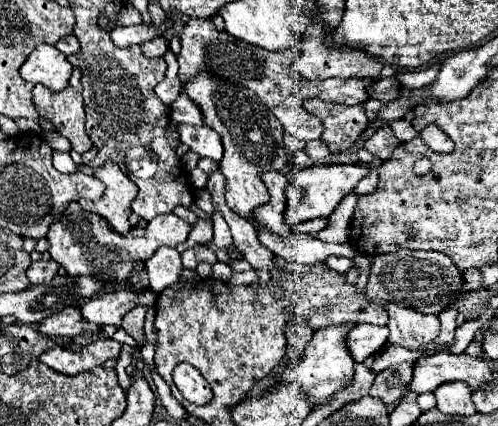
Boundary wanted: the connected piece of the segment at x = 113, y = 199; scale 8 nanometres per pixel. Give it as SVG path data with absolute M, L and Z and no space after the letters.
M106 162L94 168L94 176L106 184L106 192L96 202L80 200L80 206L108 220L116 232L128 234L132 228L128 222L128 216L132 212L130 204L132 204L132 198L138 194L136 184L120 170L116 162Z

